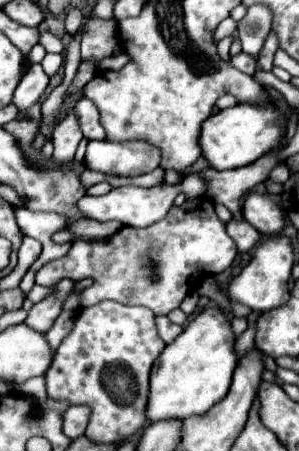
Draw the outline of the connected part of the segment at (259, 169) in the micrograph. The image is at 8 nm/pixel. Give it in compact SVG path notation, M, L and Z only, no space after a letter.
M271 152L249 166L225 172L219 172L215 168L205 168L199 172L199 176L205 180L207 194L211 196L211 200L227 206L233 212L233 218L243 218L241 198L245 196L245 192L253 190L259 182L265 182L269 178L271 168L277 162L279 162L277 154Z

